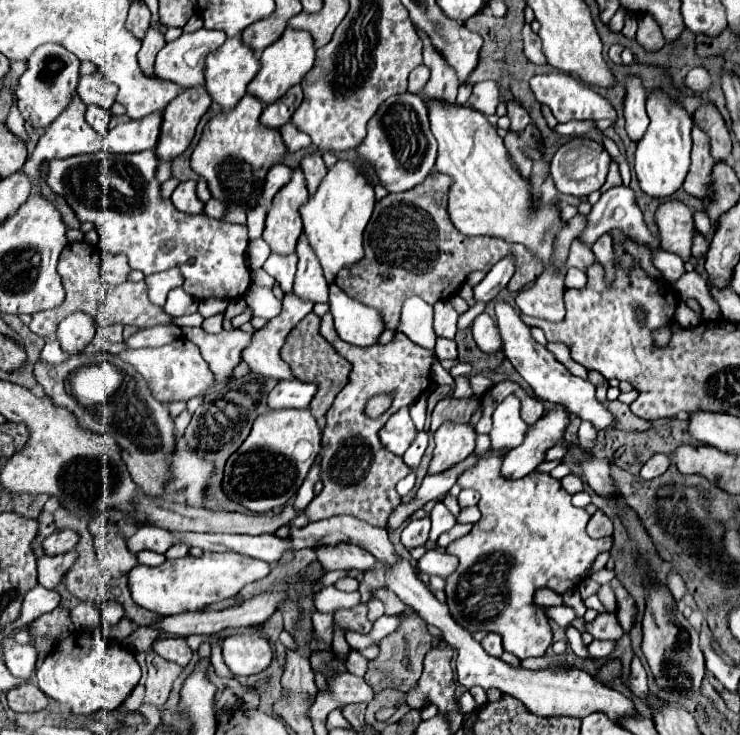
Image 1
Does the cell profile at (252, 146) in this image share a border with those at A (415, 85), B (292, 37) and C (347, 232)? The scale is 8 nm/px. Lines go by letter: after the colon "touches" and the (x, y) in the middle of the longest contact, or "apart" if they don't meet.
A: apart
B: touches (256, 97)
C: apart

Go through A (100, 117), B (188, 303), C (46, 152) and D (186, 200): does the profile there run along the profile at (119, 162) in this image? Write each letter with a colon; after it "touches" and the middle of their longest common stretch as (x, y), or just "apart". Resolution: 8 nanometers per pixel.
A: apart
B: touches (189, 294)
C: touches (60, 157)
D: touches (183, 211)

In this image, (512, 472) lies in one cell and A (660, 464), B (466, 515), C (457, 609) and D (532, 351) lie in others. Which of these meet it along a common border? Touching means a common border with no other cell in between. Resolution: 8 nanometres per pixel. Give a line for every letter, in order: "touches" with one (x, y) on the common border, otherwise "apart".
A: apart
B: apart
C: touches (512, 479)
D: touches (563, 407)

